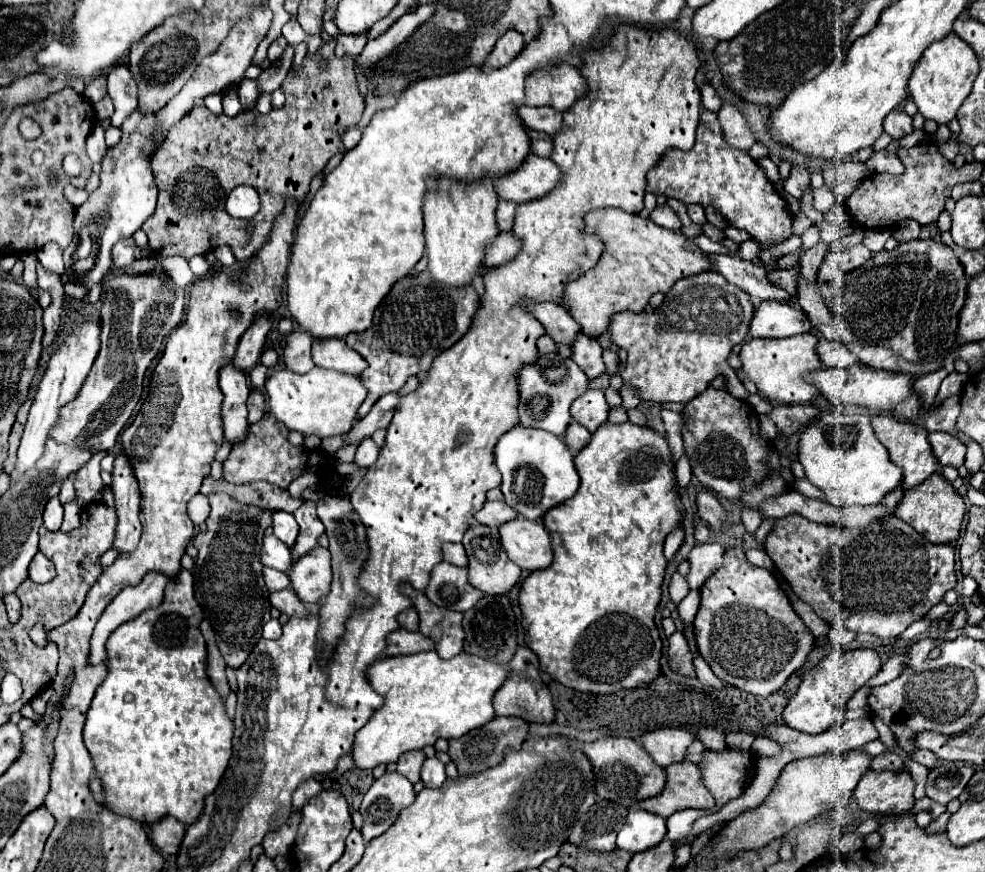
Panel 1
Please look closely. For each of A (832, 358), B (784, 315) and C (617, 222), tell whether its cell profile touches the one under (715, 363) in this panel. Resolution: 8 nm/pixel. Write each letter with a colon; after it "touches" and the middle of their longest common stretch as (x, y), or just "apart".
A: apart
B: touches (750, 321)
C: touches (683, 278)

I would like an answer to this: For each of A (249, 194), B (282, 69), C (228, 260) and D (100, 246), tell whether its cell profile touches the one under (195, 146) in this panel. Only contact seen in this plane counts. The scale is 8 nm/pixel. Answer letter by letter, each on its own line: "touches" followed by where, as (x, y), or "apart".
A: touches (230, 192)
B: touches (285, 78)
C: touches (224, 245)
D: touches (157, 190)

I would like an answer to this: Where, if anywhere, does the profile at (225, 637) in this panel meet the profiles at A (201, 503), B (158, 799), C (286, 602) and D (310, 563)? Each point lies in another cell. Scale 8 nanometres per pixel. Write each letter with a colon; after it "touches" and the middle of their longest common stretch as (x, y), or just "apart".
A: touches (210, 508)
B: touches (195, 596)
C: touches (269, 600)
D: apart

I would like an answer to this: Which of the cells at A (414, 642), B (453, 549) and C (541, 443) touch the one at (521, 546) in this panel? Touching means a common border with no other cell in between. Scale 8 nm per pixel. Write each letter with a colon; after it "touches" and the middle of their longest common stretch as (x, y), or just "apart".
A: apart
B: apart
C: touches (529, 518)

